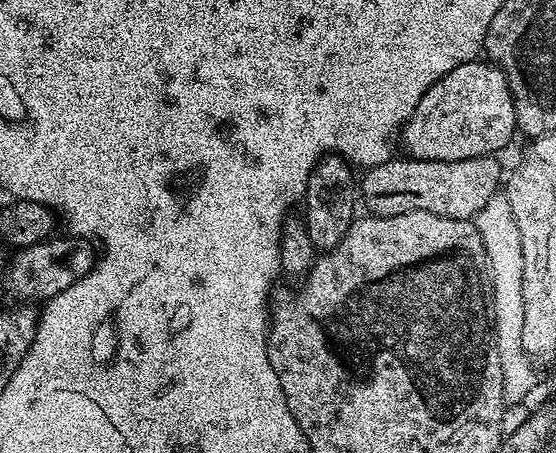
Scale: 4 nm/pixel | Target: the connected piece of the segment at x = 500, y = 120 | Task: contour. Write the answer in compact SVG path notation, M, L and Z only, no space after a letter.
M475 61L460 65L458 70L448 73L416 105L414 116L406 122L400 132L400 143L407 147L412 159L471 159L499 153L506 147L506 142L516 135L514 121L514 102L512 93L506 87L506 78L501 69L493 62Z

